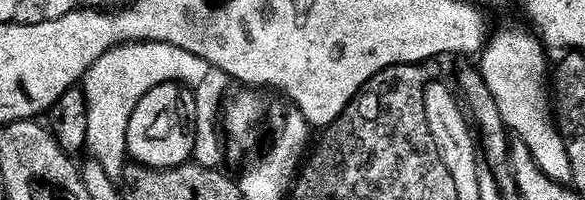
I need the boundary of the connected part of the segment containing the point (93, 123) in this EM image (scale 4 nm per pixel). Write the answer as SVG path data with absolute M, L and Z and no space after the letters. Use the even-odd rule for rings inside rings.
M132 41L128 45L117 45L110 49L93 67L81 82L83 93L89 103L89 139L86 152L105 169L105 175L122 178L123 168L129 163L127 132L129 119L137 111L137 103L153 91L153 87L180 84L196 87L204 82L205 75L212 69L205 59L181 51L169 43L156 41Z

